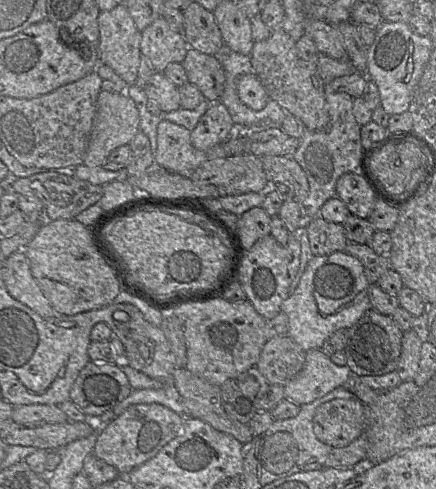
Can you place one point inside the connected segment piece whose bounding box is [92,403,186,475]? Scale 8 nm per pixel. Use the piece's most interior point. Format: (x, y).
(135, 436)

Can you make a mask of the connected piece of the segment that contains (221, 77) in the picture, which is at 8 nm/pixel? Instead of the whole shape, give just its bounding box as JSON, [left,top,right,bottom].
[182,49,226,102]

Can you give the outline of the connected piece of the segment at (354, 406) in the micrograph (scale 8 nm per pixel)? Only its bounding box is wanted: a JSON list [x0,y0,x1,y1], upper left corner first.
[313,399,366,448]

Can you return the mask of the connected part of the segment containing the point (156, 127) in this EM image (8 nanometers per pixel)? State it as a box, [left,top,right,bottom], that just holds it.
[125,85,209,178]

